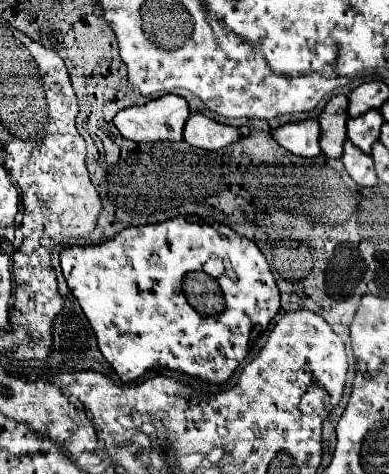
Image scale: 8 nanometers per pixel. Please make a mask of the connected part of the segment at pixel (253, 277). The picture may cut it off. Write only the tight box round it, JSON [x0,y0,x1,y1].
[61,217,279,383]

